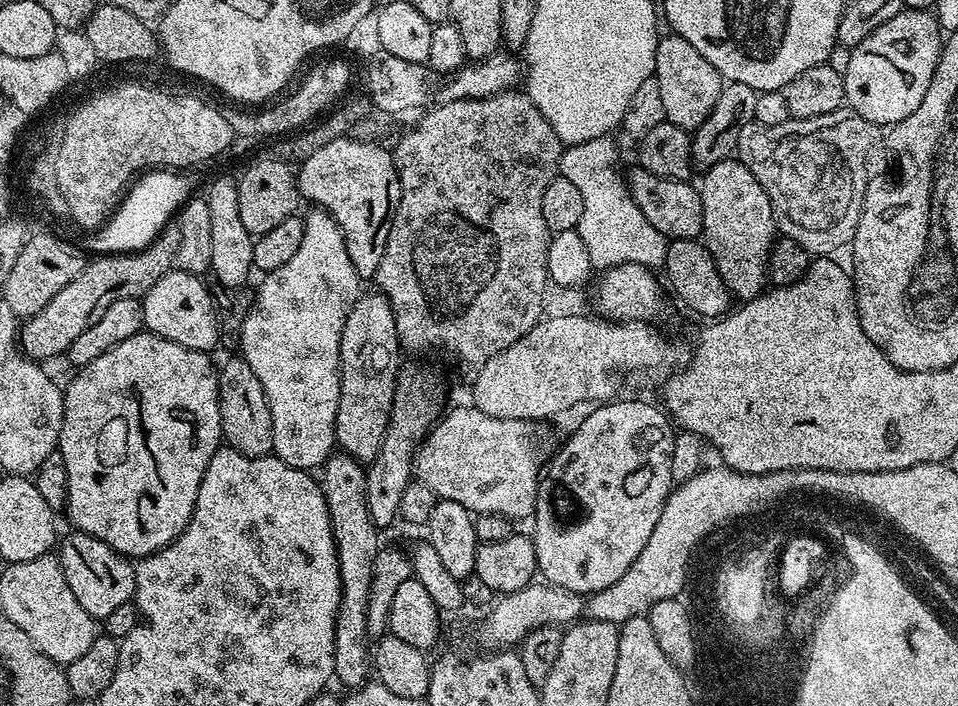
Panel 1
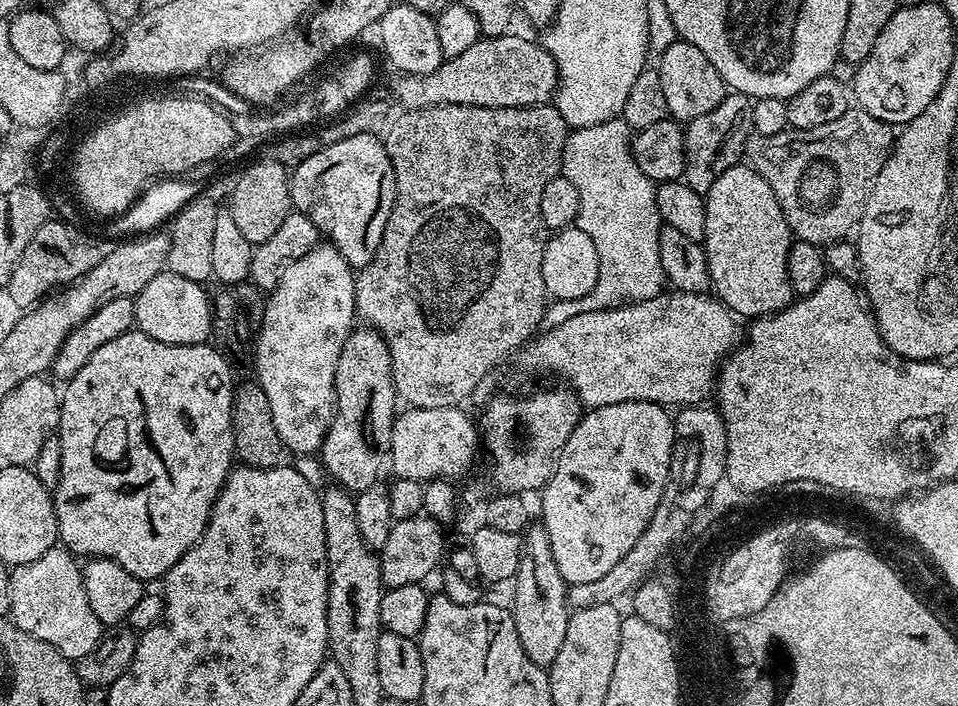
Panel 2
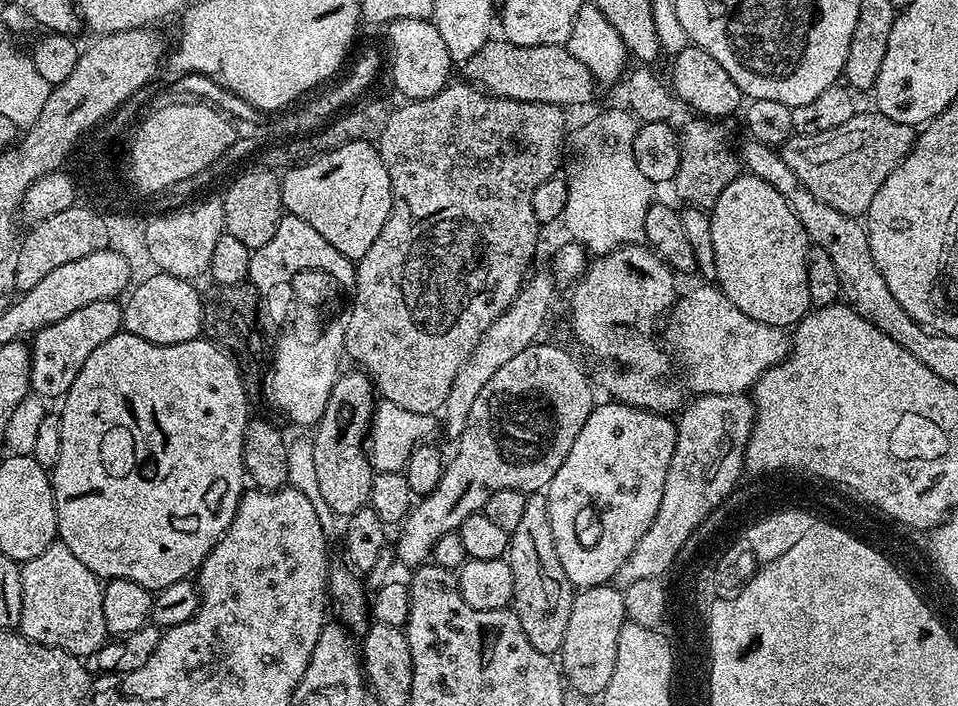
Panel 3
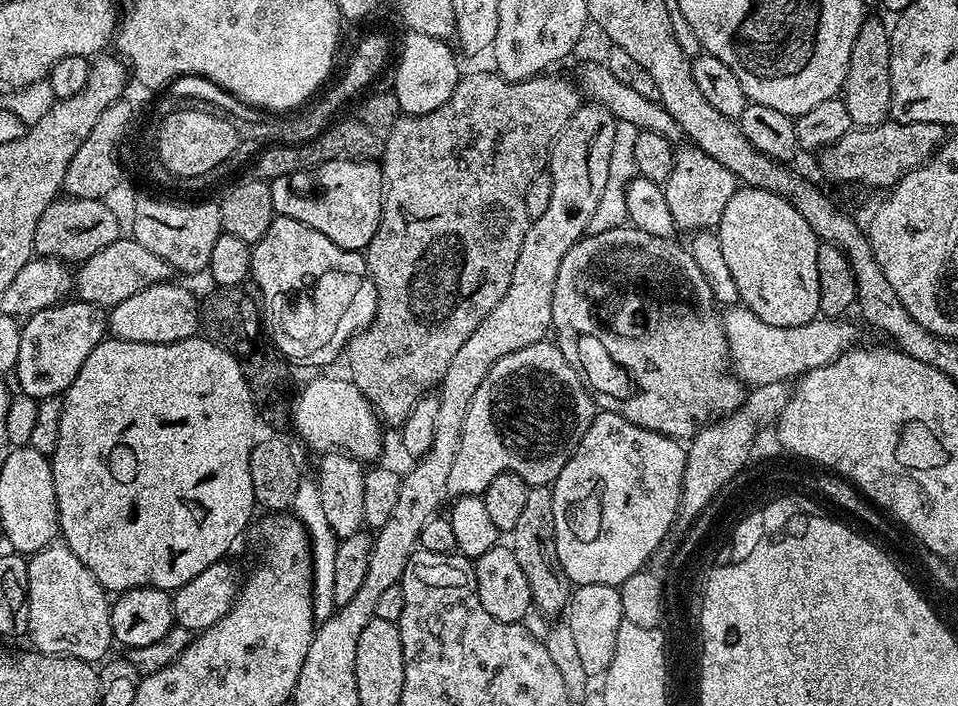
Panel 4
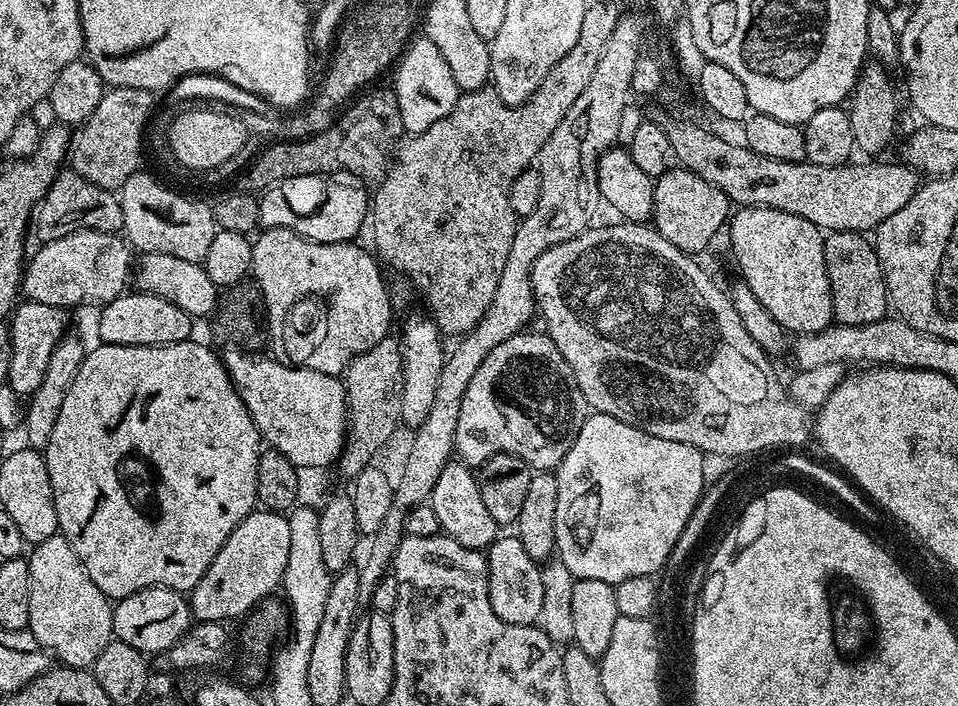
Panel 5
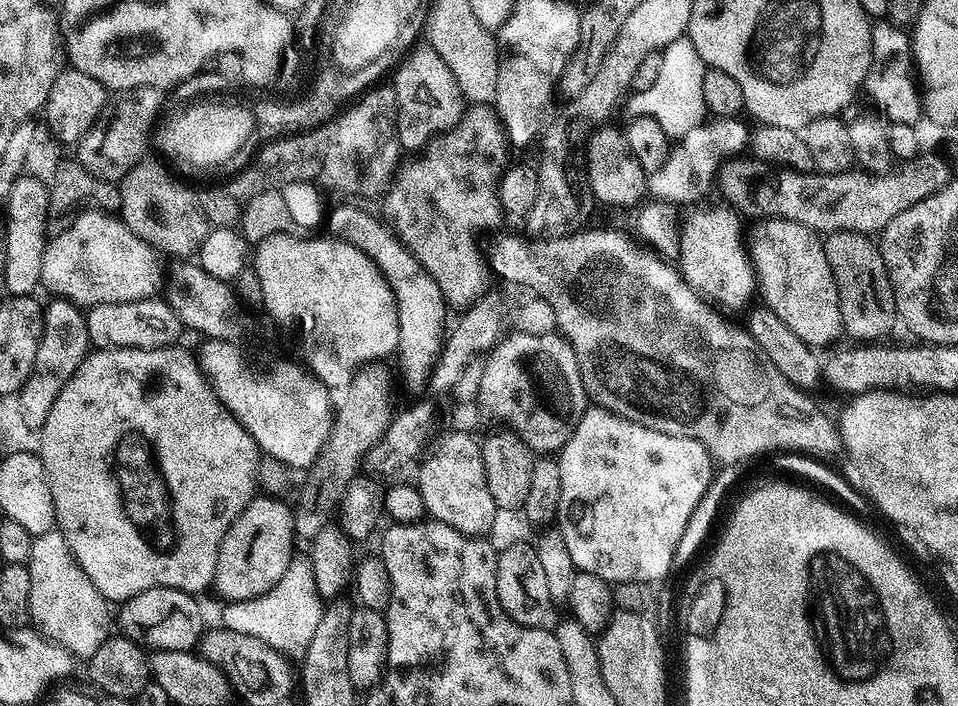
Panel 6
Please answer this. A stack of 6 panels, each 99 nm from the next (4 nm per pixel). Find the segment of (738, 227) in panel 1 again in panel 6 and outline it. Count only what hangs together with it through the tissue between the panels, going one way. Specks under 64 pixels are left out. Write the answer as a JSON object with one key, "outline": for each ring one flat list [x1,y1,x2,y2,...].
{"outline":[[764,218,750,232,752,268,756,271,759,295,764,295,763,307,769,308,802,342,823,350,827,344,844,336,842,310,838,302,838,286,826,262,826,250,821,237,797,220]]}

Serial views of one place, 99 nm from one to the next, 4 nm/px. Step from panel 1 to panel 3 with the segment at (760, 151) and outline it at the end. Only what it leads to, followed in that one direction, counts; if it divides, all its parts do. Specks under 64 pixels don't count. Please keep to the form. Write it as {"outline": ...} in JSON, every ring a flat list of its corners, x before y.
{"outline":[[875,110,857,111,850,122,834,126,834,130,822,130,822,134,792,135,779,149,780,157,798,174,802,186,847,216,863,217,874,194,886,182,886,178,904,161,916,143,918,132,913,125,894,122]]}

